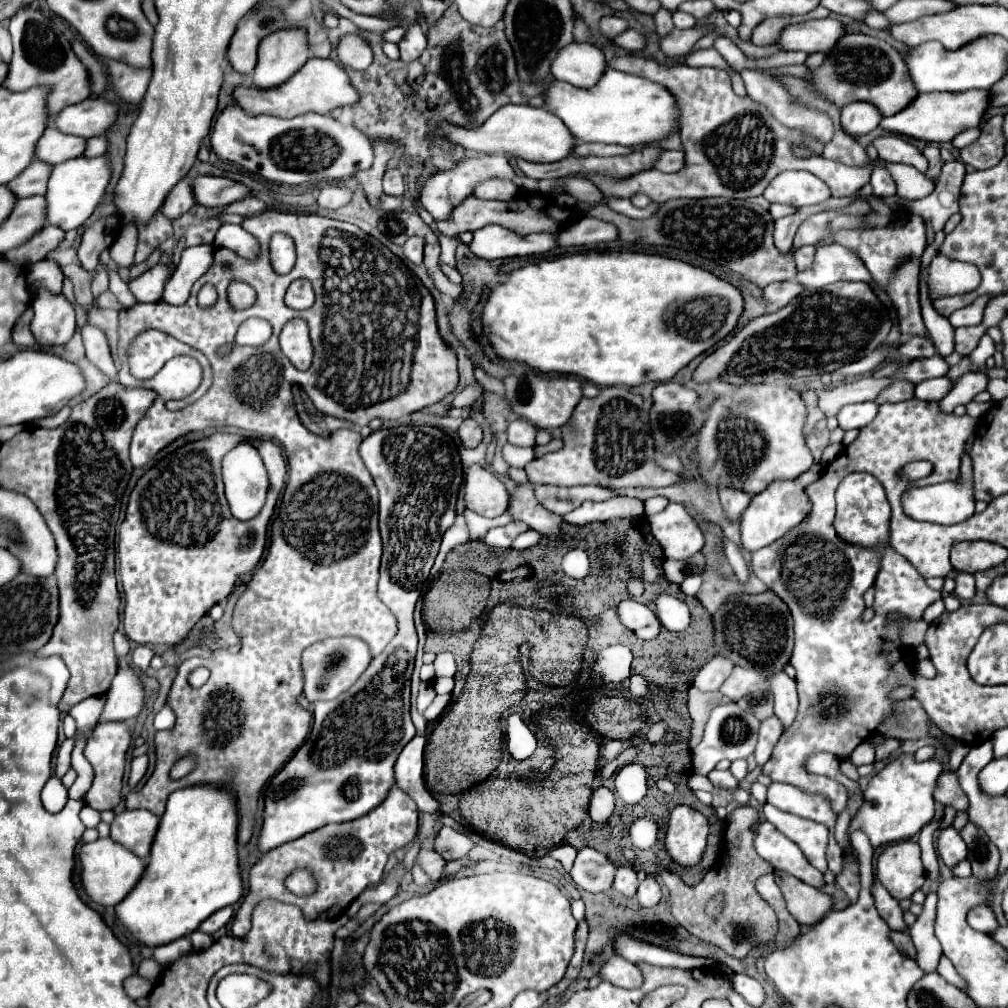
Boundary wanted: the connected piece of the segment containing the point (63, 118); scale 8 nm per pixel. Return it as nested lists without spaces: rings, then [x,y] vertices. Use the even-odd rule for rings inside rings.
[[[86,99],[76,105],[68,105],[54,117],[54,127],[66,135],[96,137],[102,135],[116,119],[118,107],[104,99]]]

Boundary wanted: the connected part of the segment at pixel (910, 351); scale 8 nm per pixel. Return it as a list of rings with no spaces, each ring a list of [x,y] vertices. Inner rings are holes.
[[[908,337],[898,347],[898,353],[912,361],[912,359],[918,359],[918,357],[932,357],[932,355],[936,355],[936,347],[934,347],[930,337]]]

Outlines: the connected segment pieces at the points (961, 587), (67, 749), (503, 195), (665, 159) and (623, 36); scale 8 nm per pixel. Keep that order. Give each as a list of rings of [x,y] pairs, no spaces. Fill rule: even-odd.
[[[956,571],[956,589],[954,589],[954,595],[960,597],[960,599],[972,599],[974,593],[976,593],[976,587],[974,587],[974,575],[972,573],[960,573]]]
[[[76,733],[76,735],[70,737],[70,739],[64,739],[64,743],[60,745],[60,749],[58,749],[58,753],[56,753],[56,769],[54,769],[54,775],[56,775],[58,779],[62,779],[64,773],[70,769],[70,753],[72,753],[78,737],[80,737],[80,733]]]
[[[488,179],[476,185],[474,189],[474,195],[478,199],[496,199],[496,201],[512,201],[516,193],[518,193],[518,187],[512,181],[504,181],[504,179]]]
[[[666,151],[654,165],[654,169],[662,173],[676,173],[682,167],[684,167],[684,151]]]
[[[628,29],[628,31],[620,33],[618,37],[614,37],[614,39],[610,39],[610,41],[612,41],[614,45],[618,45],[618,47],[628,49],[628,51],[638,51],[638,49],[642,49],[642,47],[646,45],[646,37],[640,35],[638,31],[634,31],[634,29]]]

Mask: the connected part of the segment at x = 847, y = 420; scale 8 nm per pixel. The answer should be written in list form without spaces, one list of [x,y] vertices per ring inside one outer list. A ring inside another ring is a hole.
[[[866,401],[866,403],[854,403],[854,405],[846,405],[840,409],[838,423],[842,431],[850,431],[850,429],[862,429],[866,427],[878,413],[878,405],[874,401]]]

